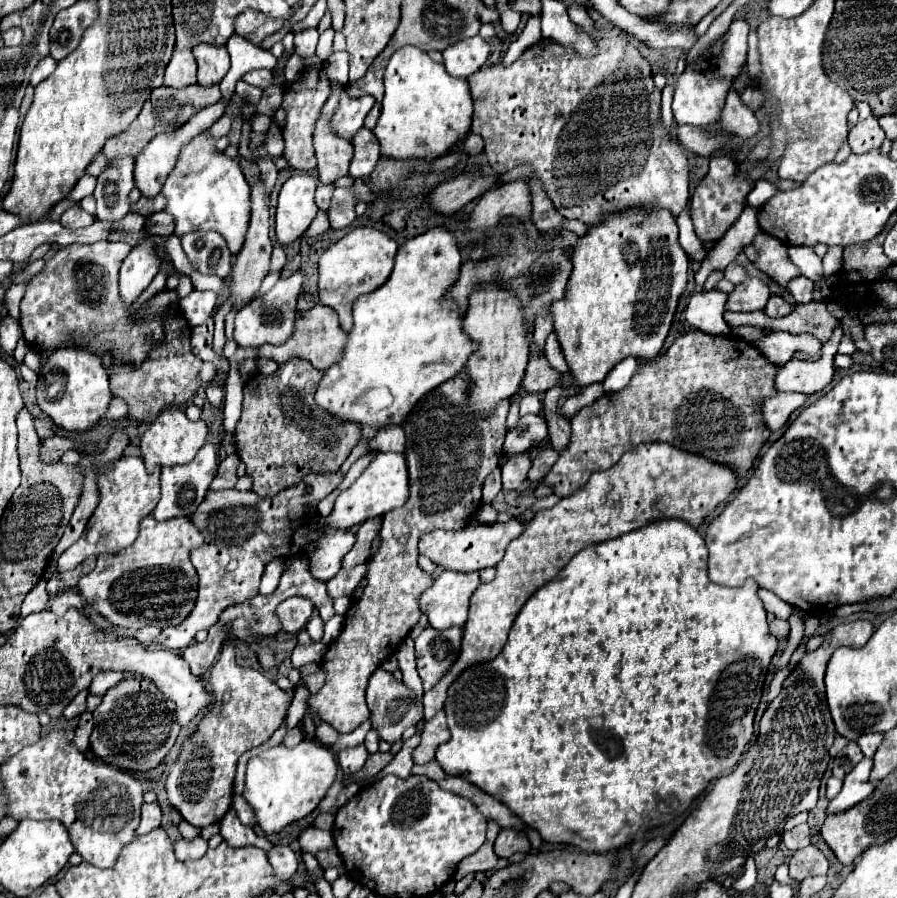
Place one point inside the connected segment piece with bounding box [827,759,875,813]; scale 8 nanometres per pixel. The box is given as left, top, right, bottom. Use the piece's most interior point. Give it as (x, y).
(856, 787)

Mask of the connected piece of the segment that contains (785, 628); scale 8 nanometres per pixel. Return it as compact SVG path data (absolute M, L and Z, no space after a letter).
M781 619L771 621L769 629L771 629L771 635L775 635L777 639L787 639L787 635L789 635L789 623L781 621Z

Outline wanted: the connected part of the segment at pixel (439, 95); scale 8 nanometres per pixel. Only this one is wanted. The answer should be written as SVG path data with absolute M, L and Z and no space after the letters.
M407 45L401 51L395 51L385 69L385 99L382 101L382 111L373 133L381 147L381 157L389 159L419 159L433 161L445 155L451 147L463 141L469 135L473 121L473 99L469 93L469 85L465 79L451 77L445 71L445 65L435 63L425 51Z

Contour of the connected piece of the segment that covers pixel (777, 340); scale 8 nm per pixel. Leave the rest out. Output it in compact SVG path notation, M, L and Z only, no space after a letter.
M771 331L765 339L761 341L753 341L753 345L773 363L787 363L791 359L793 353L797 351L803 351L803 353L809 353L809 355L815 355L819 353L821 349L821 341L815 339L813 335L809 333L803 333L803 335L791 335L787 331Z

